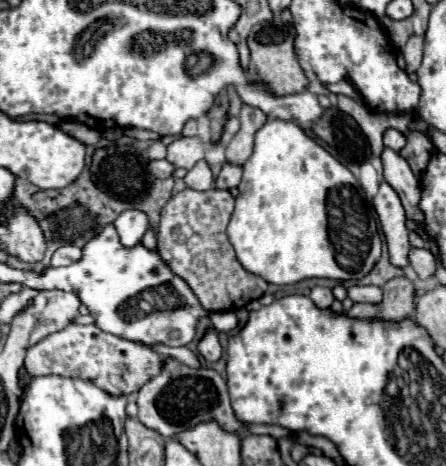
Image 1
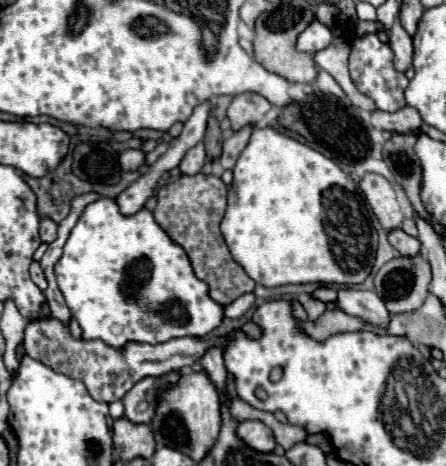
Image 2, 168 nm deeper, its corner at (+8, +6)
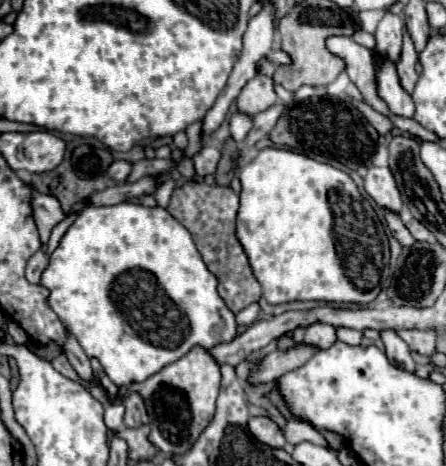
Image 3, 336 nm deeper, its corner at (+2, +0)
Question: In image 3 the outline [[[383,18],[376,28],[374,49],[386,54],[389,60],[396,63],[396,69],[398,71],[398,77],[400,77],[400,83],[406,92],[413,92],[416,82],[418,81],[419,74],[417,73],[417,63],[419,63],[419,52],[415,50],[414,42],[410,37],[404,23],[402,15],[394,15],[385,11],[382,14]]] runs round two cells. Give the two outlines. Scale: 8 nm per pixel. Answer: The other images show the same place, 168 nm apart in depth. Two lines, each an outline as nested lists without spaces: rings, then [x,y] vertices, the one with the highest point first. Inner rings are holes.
[[[385,11],[376,28],[374,49],[386,54],[389,60],[397,63],[403,43],[403,29],[406,28],[402,15]]]
[[[404,28],[401,54],[396,63],[396,69],[402,87],[404,87],[404,90],[409,93],[413,92],[419,78],[419,74],[416,71],[417,63],[419,63],[418,55],[419,52],[415,50],[414,42],[410,37],[410,33]]]

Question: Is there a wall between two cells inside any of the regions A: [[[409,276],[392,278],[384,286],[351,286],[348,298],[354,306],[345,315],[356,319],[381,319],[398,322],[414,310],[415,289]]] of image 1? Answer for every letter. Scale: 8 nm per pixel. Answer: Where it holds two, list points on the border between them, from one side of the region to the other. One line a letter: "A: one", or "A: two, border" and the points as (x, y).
A: two, border (381, 287), (382, 296), (378, 302), (354, 303)

